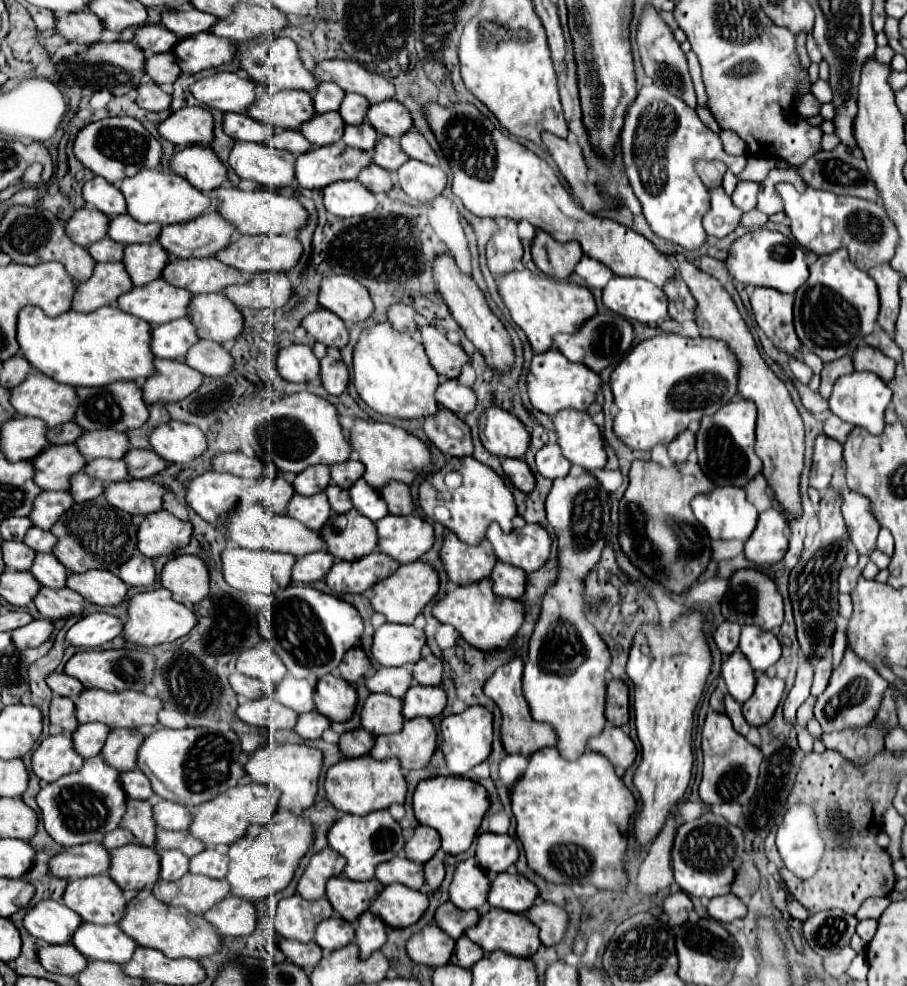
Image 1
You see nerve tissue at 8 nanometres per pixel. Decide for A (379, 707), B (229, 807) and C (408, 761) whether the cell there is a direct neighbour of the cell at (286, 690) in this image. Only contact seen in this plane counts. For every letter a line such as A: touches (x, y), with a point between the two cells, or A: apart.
A: apart
B: apart
C: apart

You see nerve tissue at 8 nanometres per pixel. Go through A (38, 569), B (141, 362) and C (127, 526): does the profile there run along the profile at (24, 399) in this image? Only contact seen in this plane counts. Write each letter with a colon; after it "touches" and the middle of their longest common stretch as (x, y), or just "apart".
A: apart
B: touches (52, 378)
C: apart

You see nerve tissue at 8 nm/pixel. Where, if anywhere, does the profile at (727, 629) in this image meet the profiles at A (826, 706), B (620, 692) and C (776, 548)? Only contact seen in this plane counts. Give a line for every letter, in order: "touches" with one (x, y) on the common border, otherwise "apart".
A: apart
B: apart
C: apart

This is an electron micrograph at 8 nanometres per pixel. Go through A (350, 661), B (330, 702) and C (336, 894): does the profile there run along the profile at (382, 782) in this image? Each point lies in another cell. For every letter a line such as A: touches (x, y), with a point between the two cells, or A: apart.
A: apart
B: apart
C: apart

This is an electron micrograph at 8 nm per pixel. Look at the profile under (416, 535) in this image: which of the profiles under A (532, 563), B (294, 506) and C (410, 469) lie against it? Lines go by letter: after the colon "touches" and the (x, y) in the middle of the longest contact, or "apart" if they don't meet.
A: apart
B: apart
C: apart

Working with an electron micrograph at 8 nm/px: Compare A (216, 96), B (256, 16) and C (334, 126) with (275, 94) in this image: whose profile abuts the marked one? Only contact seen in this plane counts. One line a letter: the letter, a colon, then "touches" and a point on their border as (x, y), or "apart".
A: touches (252, 104)
B: apart
C: touches (306, 121)

